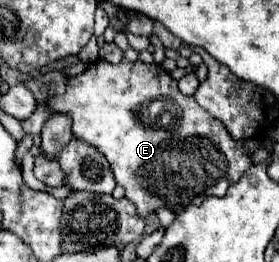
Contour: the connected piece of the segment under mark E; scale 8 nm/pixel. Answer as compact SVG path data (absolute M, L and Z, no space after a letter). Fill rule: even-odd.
M127 58L119 64L97 60L83 74L69 78L67 92L51 98L49 106L53 112L67 112L73 118L75 138L101 148L113 168L117 184L125 188L125 198L137 206L141 216L153 214L159 206L181 212L187 206L201 204L207 196L223 196L221 182L235 184L253 164L245 142L233 140L227 128L203 110L193 96L183 96L177 88L177 80L157 64L143 64L141 60L129 62Z

